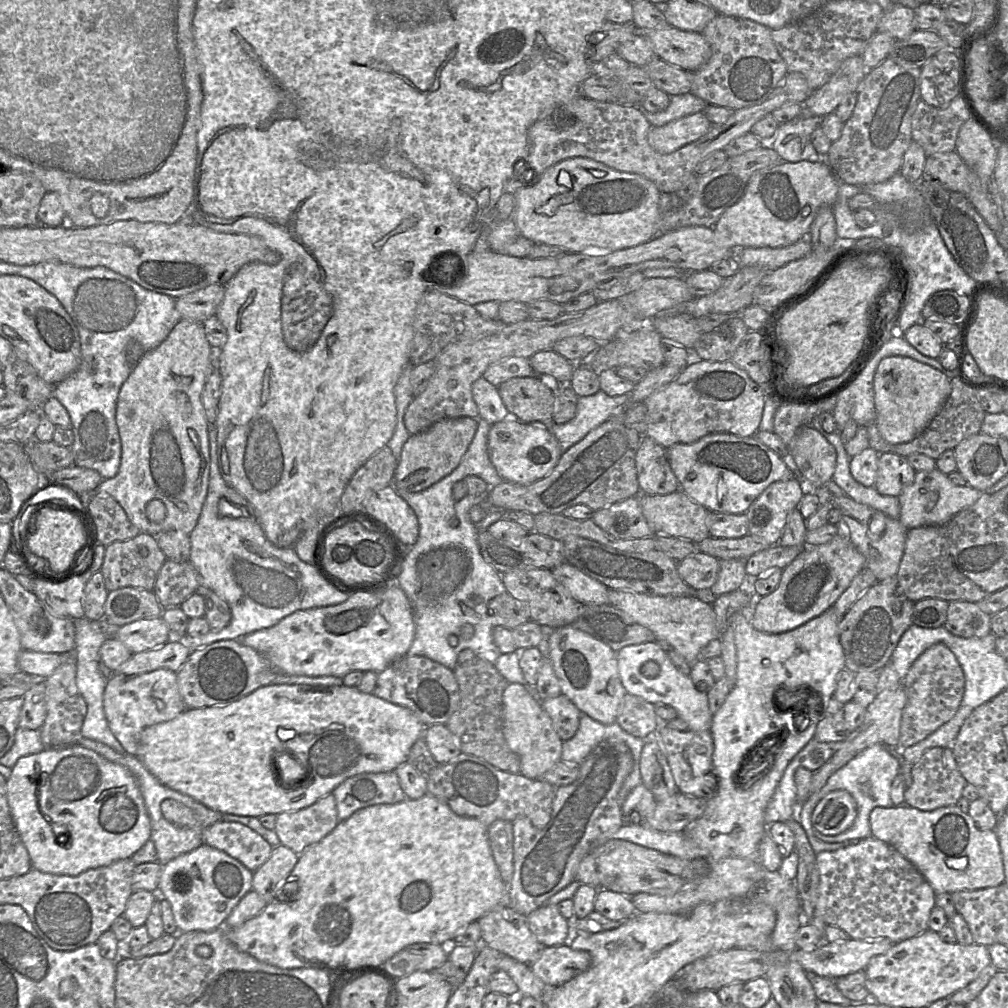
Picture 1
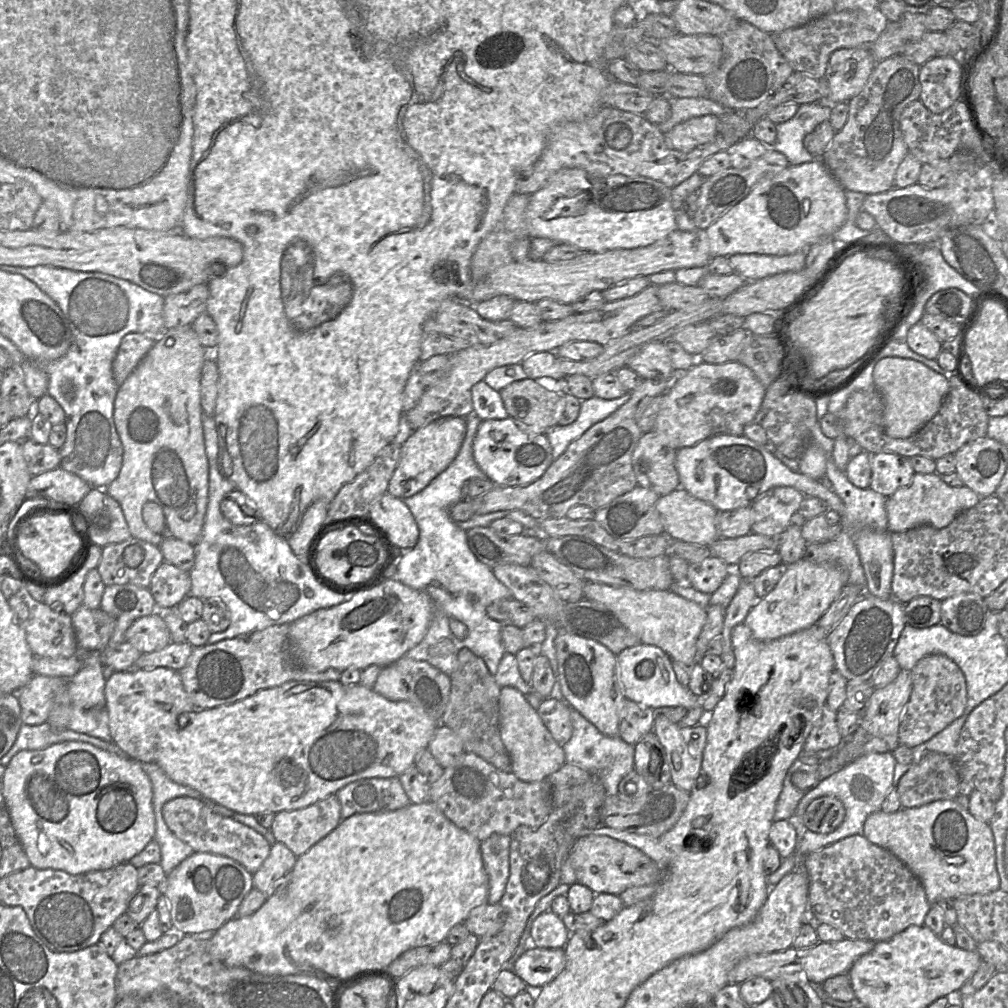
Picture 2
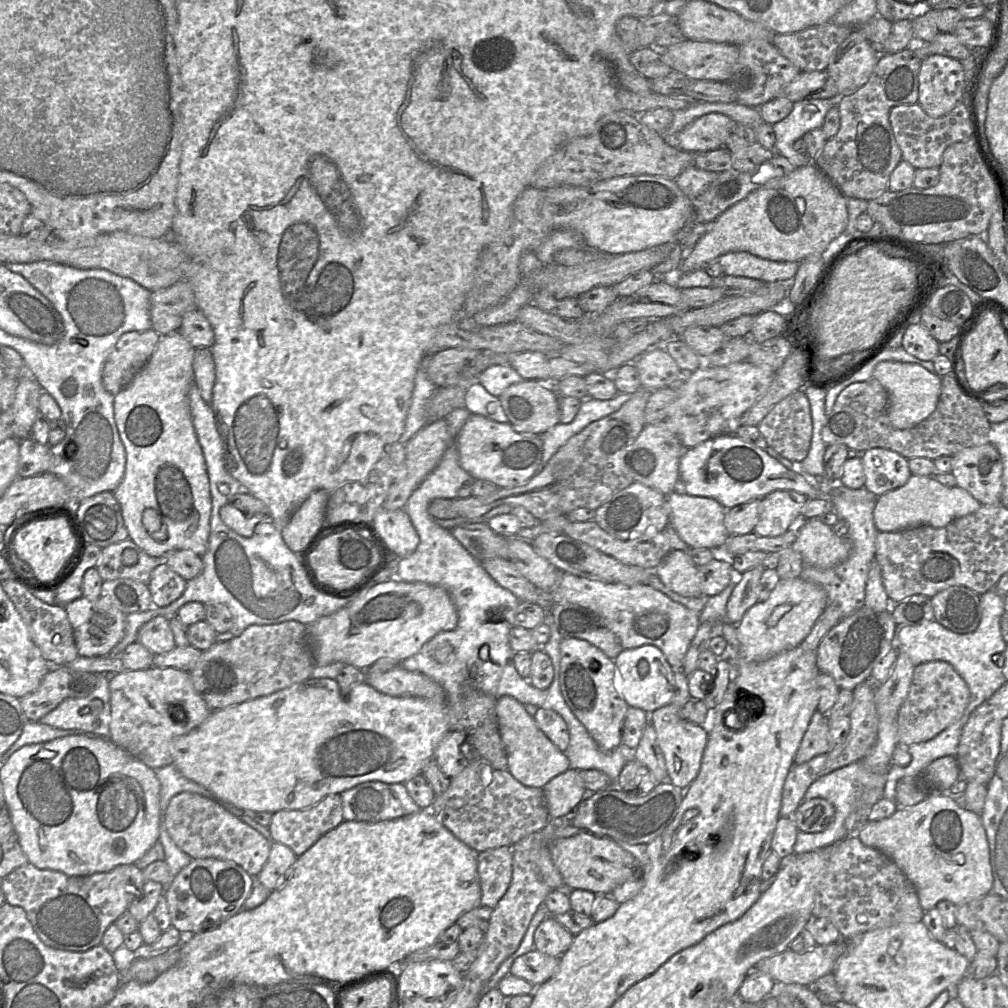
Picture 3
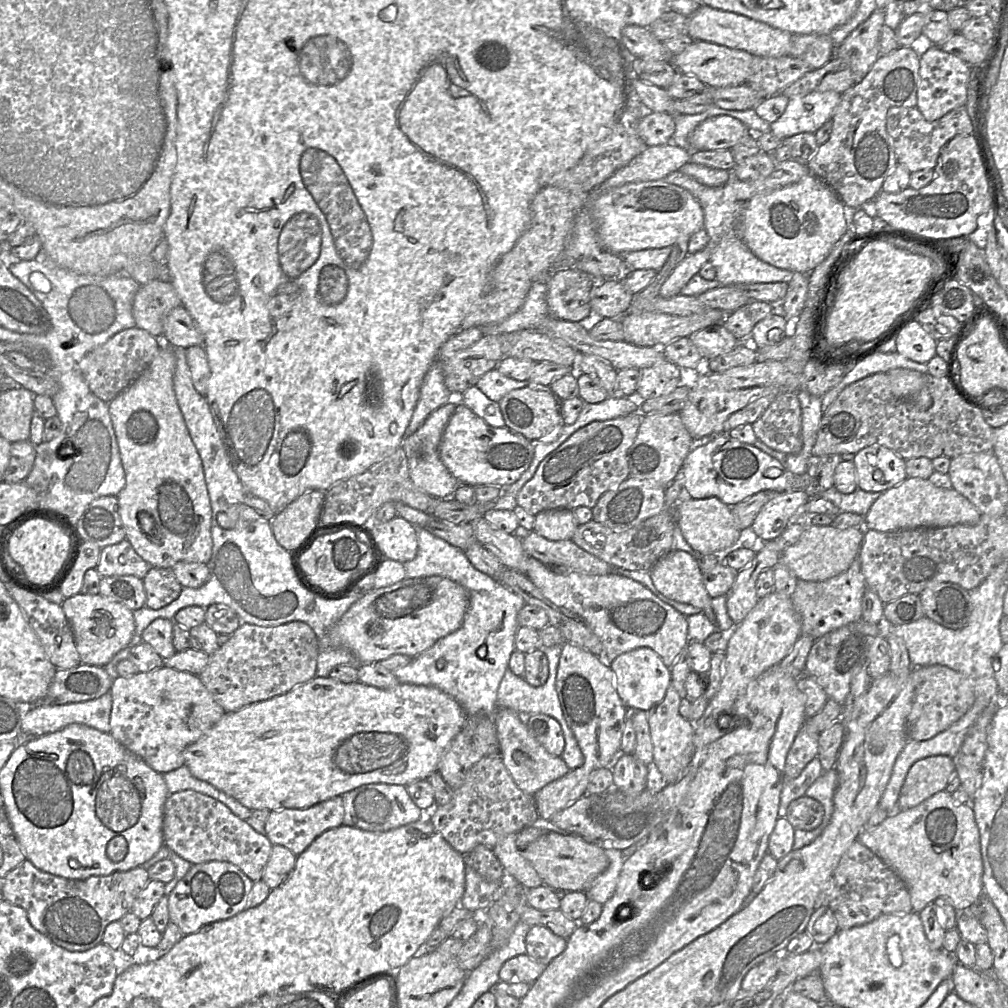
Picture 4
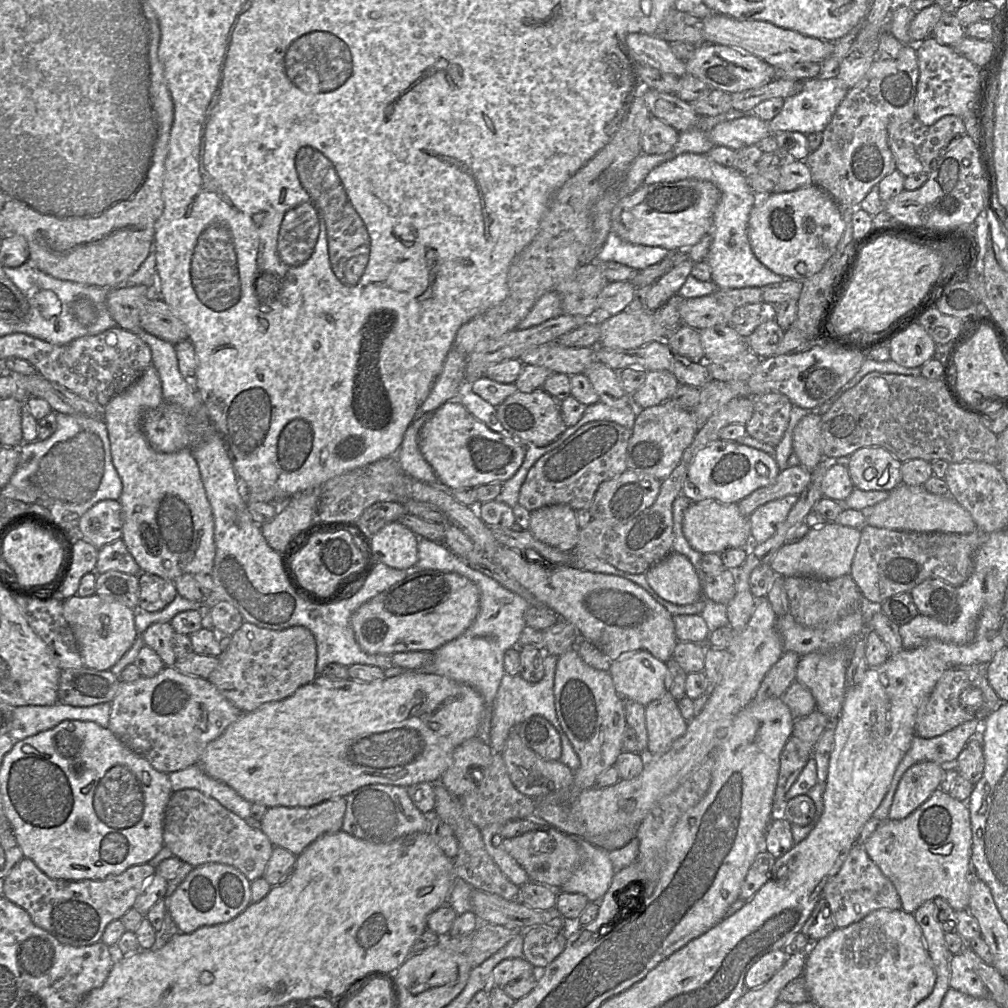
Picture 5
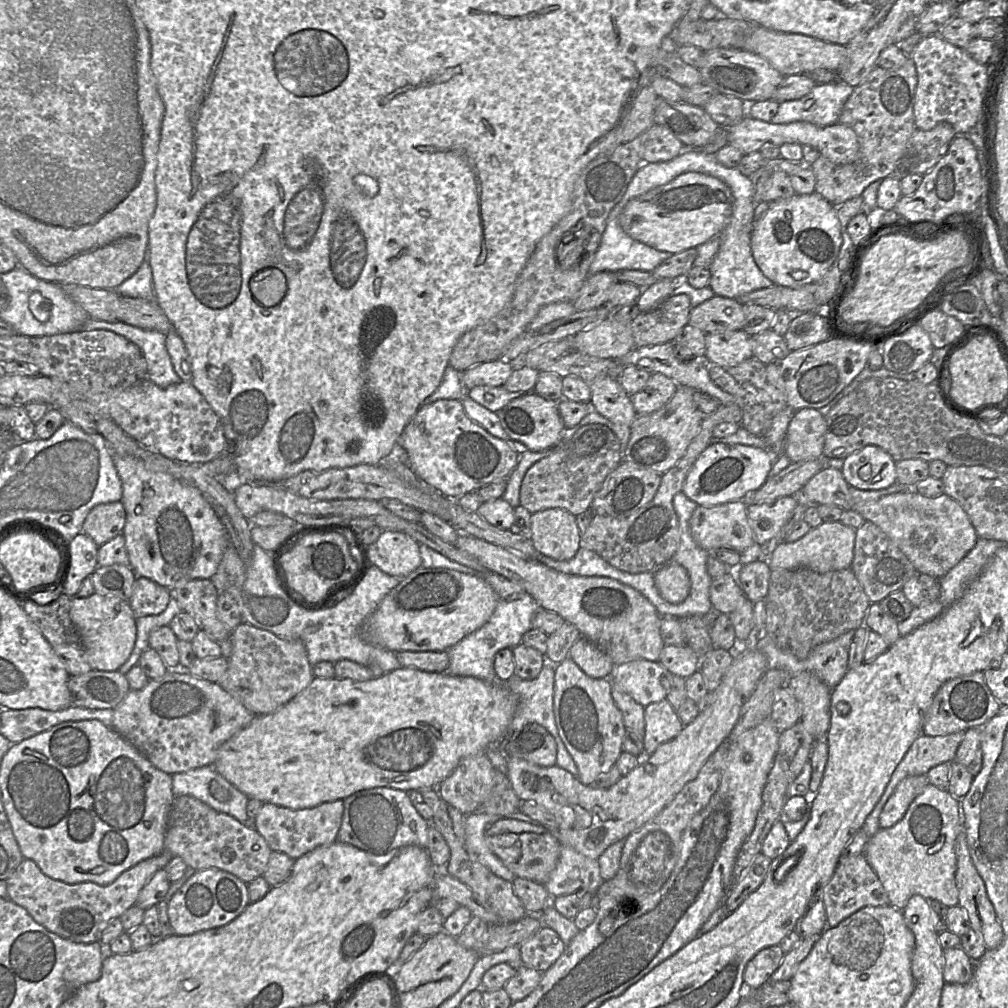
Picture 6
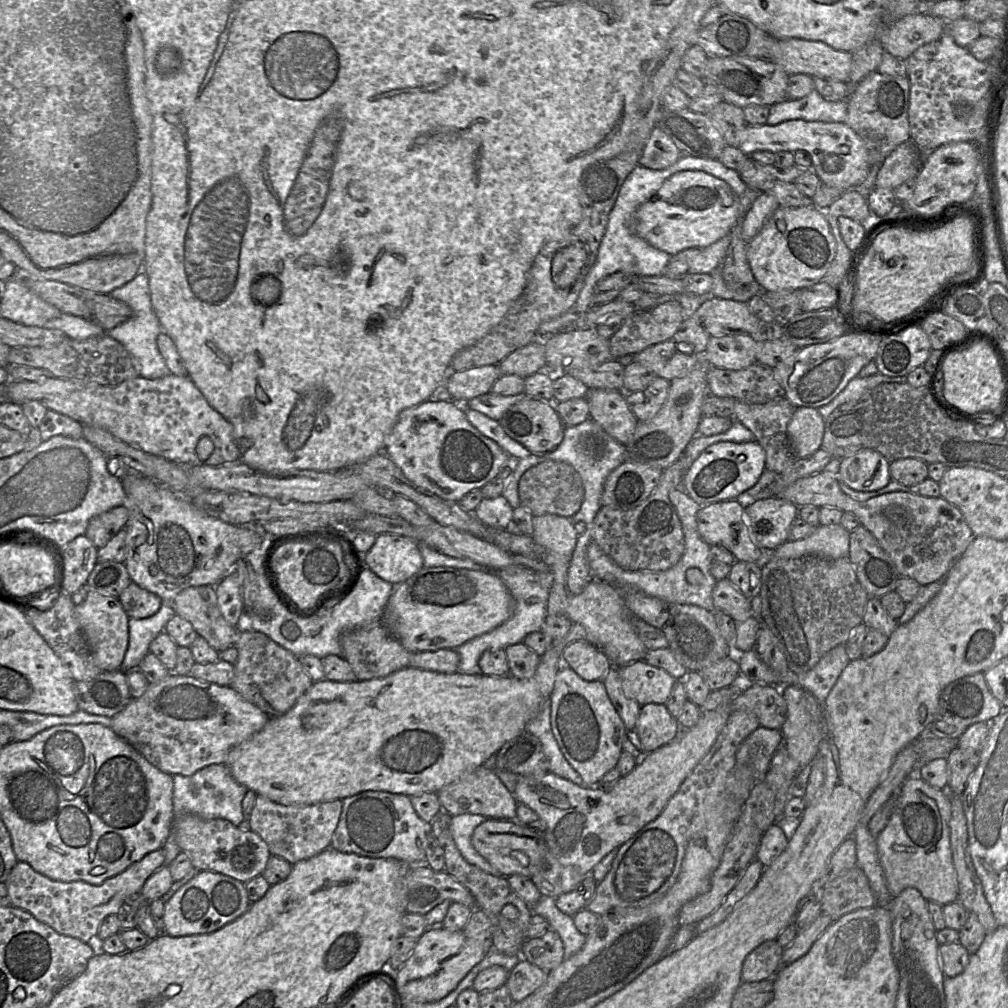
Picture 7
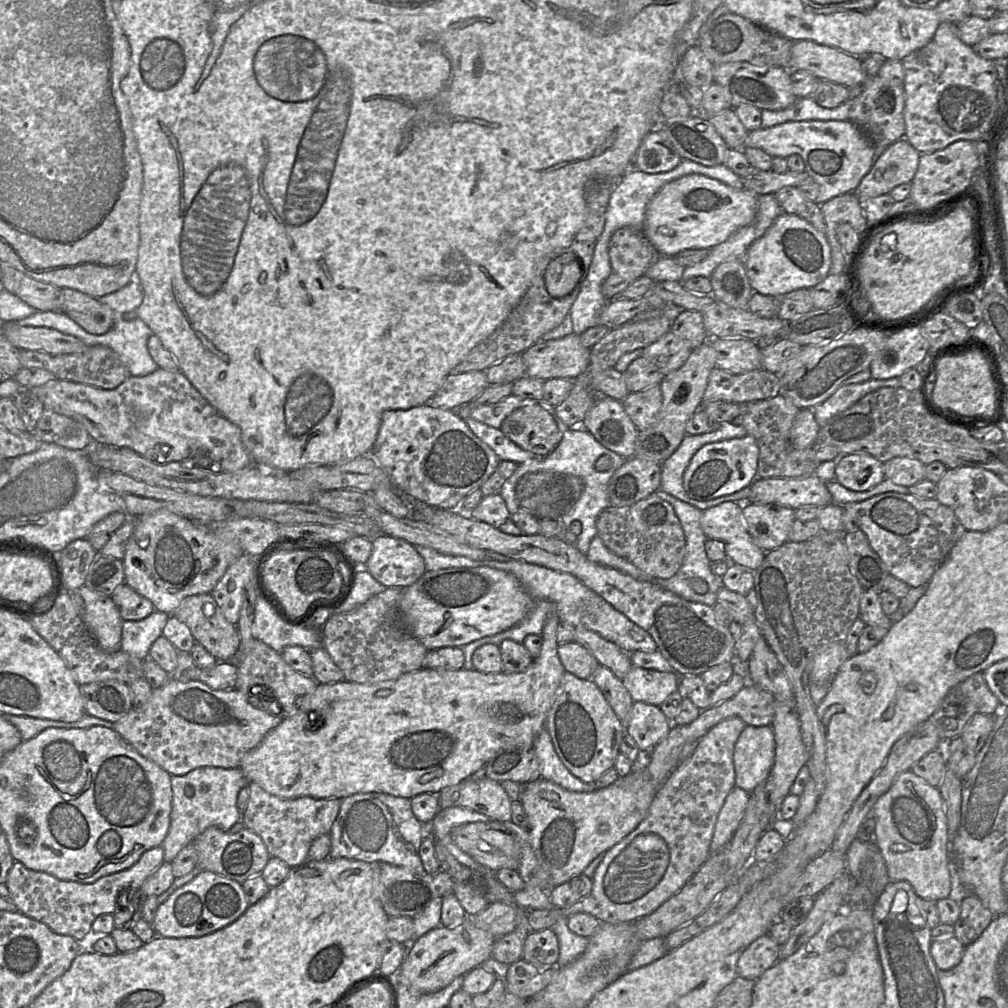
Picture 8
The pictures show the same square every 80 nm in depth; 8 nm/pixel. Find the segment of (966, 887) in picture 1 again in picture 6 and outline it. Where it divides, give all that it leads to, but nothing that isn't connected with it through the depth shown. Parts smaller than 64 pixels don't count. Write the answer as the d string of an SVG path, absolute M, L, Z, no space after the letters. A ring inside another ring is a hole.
M928 784L908 807L905 815L889 828L879 828L869 838L865 856L889 898L889 906L900 911L914 895L937 900L946 907L957 906L957 860L955 840L964 829L960 799L946 789Z

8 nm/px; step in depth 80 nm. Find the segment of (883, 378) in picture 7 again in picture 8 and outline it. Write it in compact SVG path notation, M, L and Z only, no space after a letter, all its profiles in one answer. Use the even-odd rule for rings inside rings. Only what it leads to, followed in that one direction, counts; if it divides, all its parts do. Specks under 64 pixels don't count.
M872 378L863 383L842 384L827 400L813 408L817 423L821 428L824 427L831 417L850 408L867 394L884 387L900 388L900 379Z

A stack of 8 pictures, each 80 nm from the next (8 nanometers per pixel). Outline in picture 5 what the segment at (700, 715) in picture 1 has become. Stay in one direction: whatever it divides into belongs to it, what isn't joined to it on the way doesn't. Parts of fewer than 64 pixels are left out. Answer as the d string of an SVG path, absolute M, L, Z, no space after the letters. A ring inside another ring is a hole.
M646 650L628 652L613 660L609 672L616 692L643 706L661 698L668 691L670 672L666 662Z

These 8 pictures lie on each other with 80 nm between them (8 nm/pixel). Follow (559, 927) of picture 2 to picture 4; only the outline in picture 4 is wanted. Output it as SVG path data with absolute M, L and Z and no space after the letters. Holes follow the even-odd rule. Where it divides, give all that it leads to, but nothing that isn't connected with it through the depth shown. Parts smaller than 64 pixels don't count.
M533 925L526 936L526 954L537 962L548 965L567 946L567 939L544 925Z

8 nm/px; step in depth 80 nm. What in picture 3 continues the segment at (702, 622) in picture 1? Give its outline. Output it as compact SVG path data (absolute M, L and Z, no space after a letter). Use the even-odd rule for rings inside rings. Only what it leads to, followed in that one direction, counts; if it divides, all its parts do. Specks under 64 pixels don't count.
M563 573L559 586L550 595L555 604L573 603L600 615L606 626L619 638L623 649L656 646L664 654L673 672L682 670L689 645L701 624L699 613L673 601L648 584L628 586Z

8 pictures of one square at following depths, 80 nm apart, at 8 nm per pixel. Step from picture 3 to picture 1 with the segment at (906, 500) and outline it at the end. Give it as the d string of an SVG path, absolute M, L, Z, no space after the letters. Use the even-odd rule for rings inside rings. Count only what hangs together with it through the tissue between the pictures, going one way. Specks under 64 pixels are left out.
M937 468L932 471L918 471L912 484L898 496L900 513L898 520L907 529L925 525L944 525L961 510L973 505L982 492L969 485L957 486Z

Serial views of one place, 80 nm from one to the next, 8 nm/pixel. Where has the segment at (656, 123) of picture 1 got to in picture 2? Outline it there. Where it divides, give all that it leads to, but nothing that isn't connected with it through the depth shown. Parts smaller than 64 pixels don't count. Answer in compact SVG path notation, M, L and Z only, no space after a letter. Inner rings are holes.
M670 97L670 106L672 111L670 118L665 122L656 125L662 134L667 133L677 124L693 117L703 115L715 115L719 117L730 111L735 111L728 109L707 97Z

